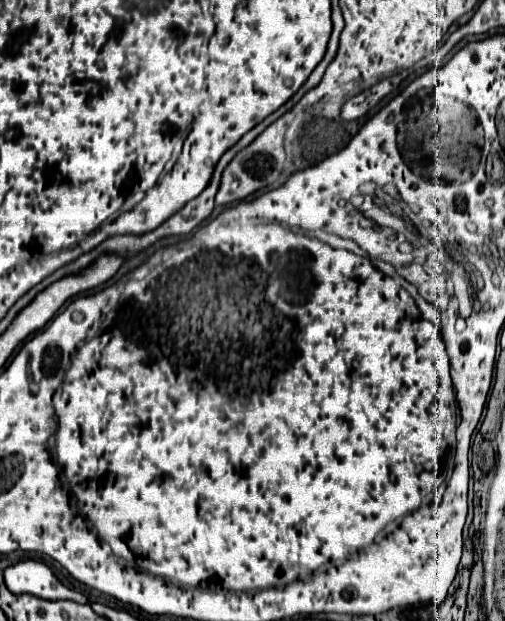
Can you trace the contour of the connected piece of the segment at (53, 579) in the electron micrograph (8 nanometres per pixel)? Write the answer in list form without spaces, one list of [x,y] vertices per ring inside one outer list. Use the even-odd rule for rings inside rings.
[[[20,561],[4,571],[6,587],[12,593],[30,593],[42,599],[74,599],[72,589],[64,587],[58,577],[38,561]]]

